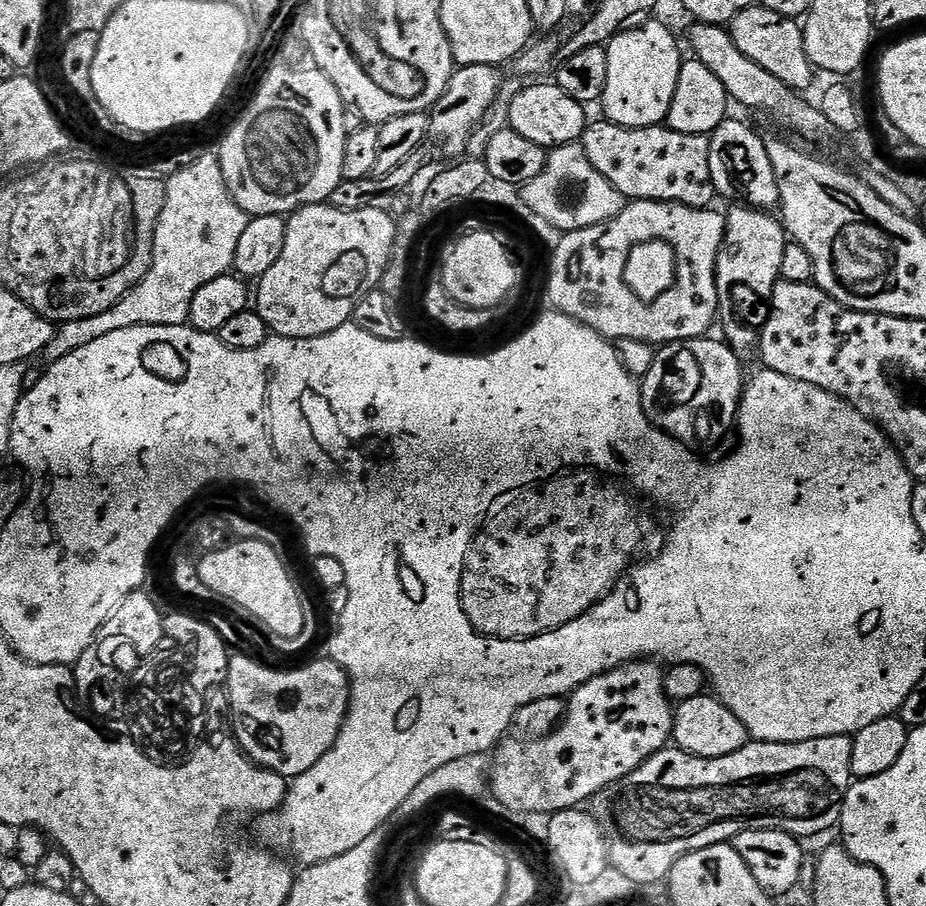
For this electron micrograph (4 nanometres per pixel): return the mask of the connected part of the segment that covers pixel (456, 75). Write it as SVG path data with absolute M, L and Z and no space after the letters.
M483 64L482 66L460 66L453 71L446 94L430 110L430 132L436 135L438 143L444 147L444 152L448 158L460 158L465 155L464 147L468 144L468 139L472 136L472 131L483 122L488 116L488 111L492 108L492 103L497 102L500 95L500 85L502 83L501 69L499 67Z

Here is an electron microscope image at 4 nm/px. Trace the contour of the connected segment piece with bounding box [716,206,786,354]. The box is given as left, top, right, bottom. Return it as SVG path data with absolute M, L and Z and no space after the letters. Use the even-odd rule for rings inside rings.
M747 206L739 207L732 213L727 213L726 216L724 241L716 259L716 285L718 294L724 298L720 302L720 312L723 313L722 324L724 320L725 334L723 335L737 354L745 354L744 352L750 351L751 348L753 351L758 336L755 331L747 332L747 322L738 313L732 312L736 304L728 300L728 295L735 288L749 288L756 296L771 297L772 287L780 280L782 250L786 243L786 233L783 223L771 211Z

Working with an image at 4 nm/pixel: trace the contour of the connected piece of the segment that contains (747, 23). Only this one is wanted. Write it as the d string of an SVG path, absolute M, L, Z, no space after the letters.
M763 6L742 10L732 19L730 31L734 38L734 46L750 58L750 62L758 62L762 70L770 70L774 78L782 78L786 86L797 90L808 90L812 84L814 69L806 54L804 45L804 29L796 20L786 18L782 14L774 14L774 10Z

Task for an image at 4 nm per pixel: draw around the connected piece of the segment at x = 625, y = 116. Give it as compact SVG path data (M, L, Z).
M648 18L637 28L625 27L608 41L606 51L606 90L603 115L623 128L654 128L668 119L674 86L682 63L680 48L676 45L677 33L658 19Z

